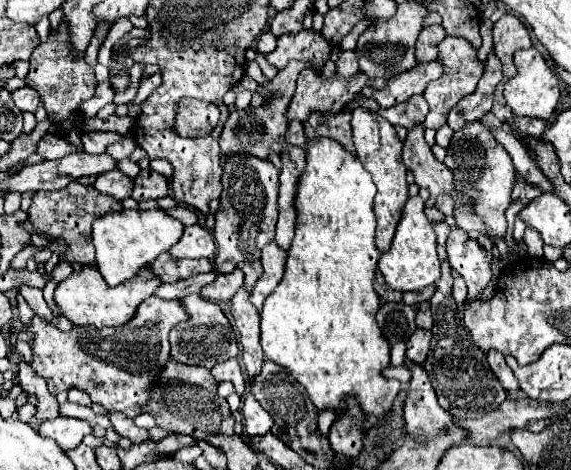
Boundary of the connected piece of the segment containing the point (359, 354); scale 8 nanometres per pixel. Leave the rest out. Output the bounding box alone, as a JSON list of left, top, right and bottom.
[261,137,401,419]

